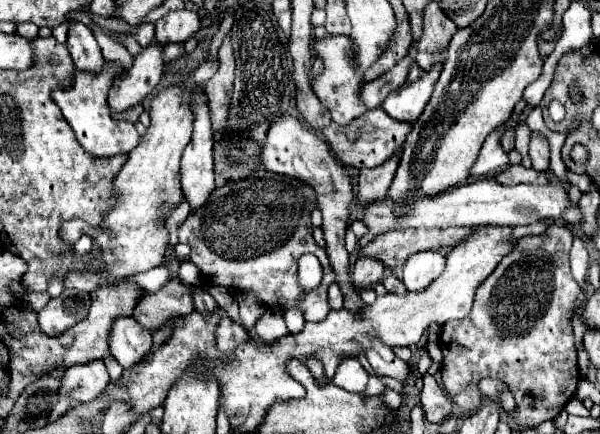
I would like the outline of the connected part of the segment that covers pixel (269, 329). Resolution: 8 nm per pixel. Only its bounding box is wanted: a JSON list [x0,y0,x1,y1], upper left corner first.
[255,309,289,343]

